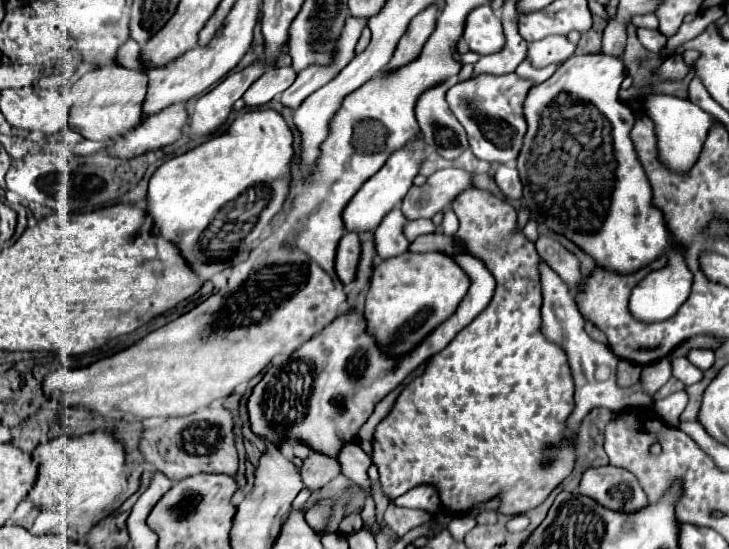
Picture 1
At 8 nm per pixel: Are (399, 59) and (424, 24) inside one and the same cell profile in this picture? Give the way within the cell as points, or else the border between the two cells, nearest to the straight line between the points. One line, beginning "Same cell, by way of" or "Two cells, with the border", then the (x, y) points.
Same cell, by way of (417, 45)

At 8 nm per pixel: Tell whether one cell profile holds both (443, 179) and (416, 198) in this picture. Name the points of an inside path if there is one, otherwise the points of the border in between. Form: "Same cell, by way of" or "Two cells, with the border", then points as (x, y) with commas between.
Same cell, by way of (432, 191)

